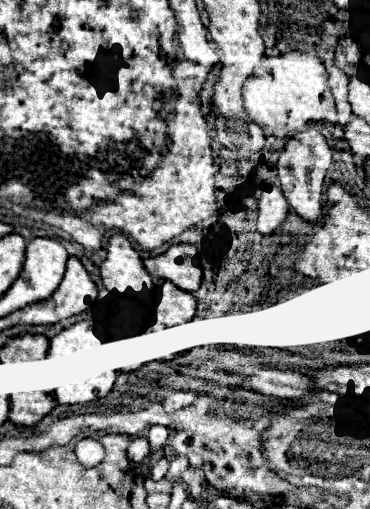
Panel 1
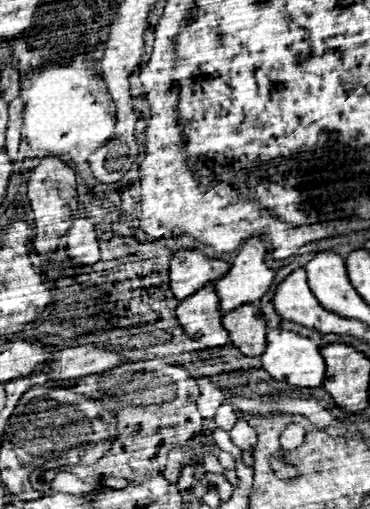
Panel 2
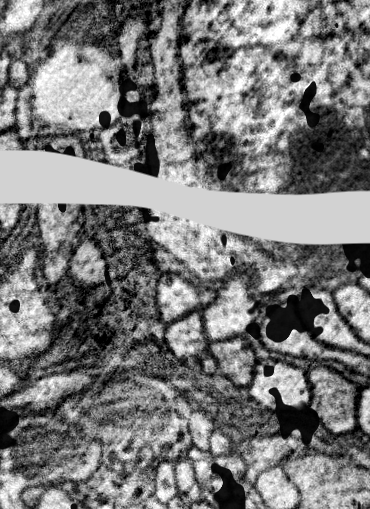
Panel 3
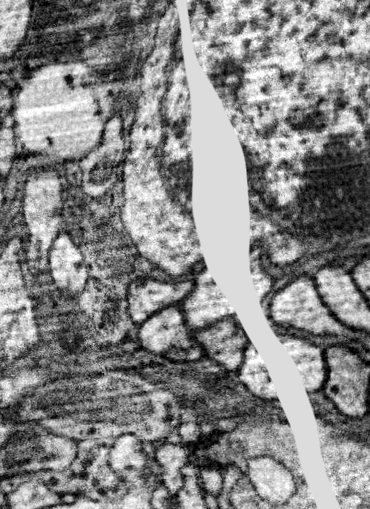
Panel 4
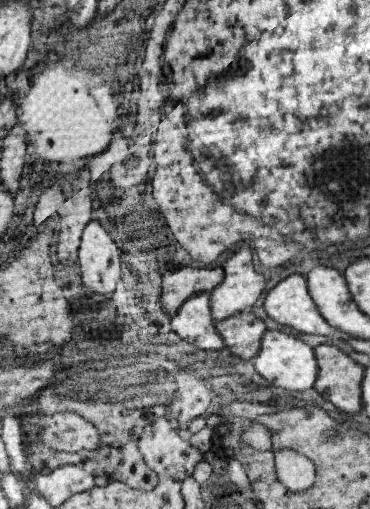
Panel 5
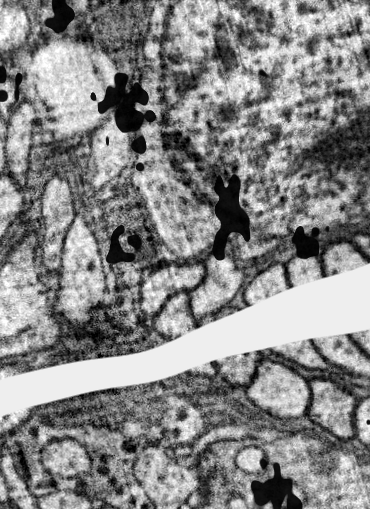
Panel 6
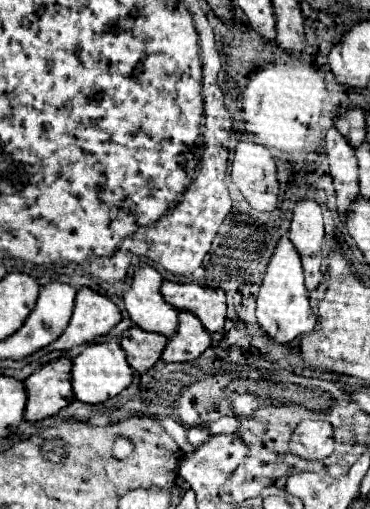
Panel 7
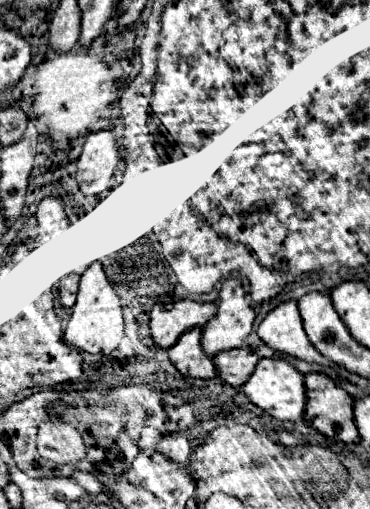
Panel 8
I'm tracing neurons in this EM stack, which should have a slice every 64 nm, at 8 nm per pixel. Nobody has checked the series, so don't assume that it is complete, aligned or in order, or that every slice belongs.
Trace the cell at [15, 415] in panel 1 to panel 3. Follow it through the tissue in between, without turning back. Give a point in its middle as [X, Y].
[334, 402]

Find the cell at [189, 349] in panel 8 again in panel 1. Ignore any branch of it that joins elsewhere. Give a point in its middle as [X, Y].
[172, 310]

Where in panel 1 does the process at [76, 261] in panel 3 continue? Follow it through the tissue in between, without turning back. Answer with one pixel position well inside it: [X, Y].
[272, 209]

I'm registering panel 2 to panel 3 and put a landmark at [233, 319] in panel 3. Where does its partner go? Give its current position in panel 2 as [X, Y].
[243, 289]

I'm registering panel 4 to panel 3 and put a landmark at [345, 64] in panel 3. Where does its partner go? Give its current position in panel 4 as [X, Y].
[354, 84]

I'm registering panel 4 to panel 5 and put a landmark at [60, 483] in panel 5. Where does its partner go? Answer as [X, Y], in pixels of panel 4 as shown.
[25, 499]

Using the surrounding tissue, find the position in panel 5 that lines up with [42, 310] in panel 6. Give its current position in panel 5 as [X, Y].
[58, 314]

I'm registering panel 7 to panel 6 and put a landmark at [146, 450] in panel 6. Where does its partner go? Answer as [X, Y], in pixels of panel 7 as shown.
[230, 434]

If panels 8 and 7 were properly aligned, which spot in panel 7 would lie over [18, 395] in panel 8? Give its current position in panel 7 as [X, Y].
[356, 389]

